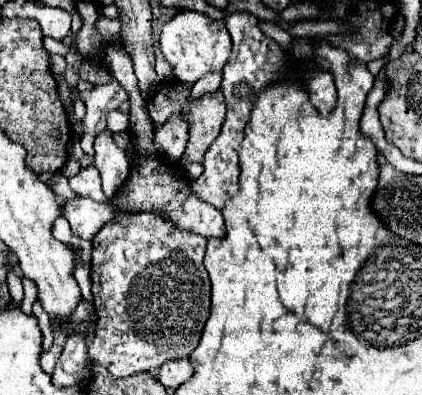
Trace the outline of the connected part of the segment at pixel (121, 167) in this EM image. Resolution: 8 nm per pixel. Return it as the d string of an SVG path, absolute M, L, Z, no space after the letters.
M102 131L94 141L94 167L100 171L102 191L108 199L114 199L128 181L130 167L124 159L124 149L114 145L110 131Z

